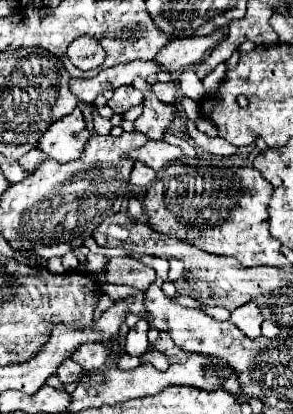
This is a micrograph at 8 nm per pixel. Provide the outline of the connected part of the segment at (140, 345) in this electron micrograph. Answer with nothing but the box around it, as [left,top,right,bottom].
[124,320,150,356]

